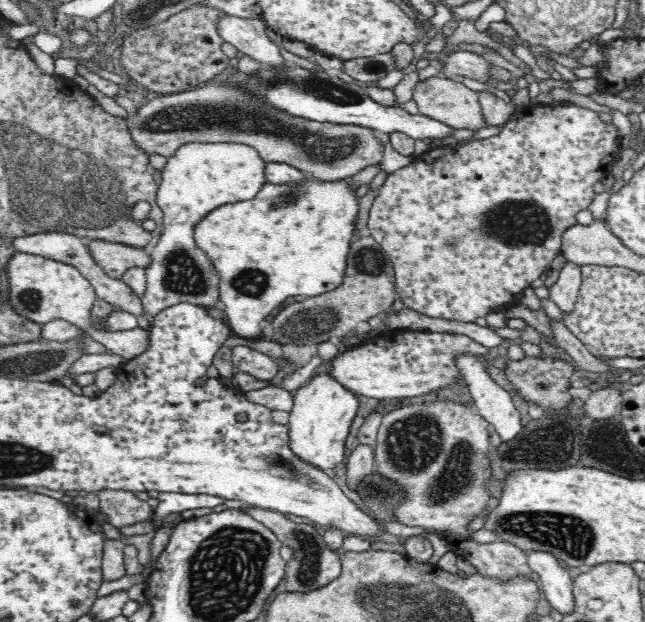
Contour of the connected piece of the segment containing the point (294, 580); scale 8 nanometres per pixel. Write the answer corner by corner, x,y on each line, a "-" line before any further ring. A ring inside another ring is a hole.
254,505
242,509
250,517
260,522
274,533
283,546
294,551
293,558
287,562
288,569
285,572
284,586
286,592
307,593
317,588
326,586
337,579
341,573
340,553
331,552
325,545
324,537
316,533
316,529
308,524
296,524
286,515
256,507

